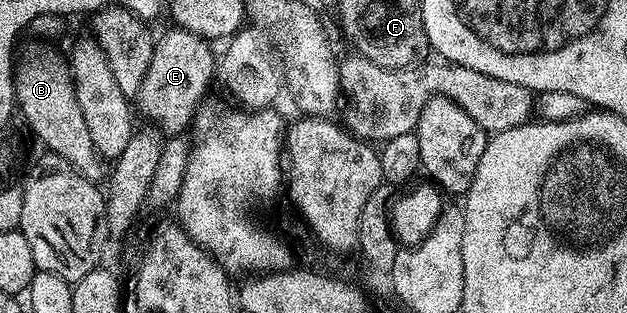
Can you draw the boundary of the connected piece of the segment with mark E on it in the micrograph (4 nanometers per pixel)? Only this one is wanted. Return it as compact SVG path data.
M176 26L170 29L156 37L151 64L135 97L136 111L154 120L169 138L180 137L190 127L193 113L206 95L209 79L215 76L215 56L213 60L210 41Z

